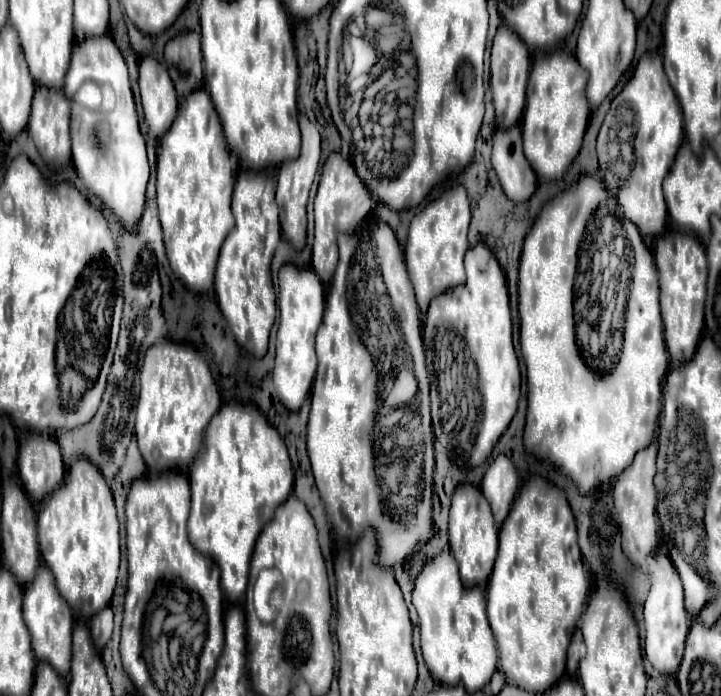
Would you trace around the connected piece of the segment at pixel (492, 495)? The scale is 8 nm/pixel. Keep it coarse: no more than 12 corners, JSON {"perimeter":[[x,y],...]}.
{"perimeter":[[499,454],[485,472],[481,492],[503,524],[517,494],[513,462]]}

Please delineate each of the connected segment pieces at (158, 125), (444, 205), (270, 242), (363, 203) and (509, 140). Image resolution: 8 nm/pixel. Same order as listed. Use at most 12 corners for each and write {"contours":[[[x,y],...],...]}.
{"contours":[[[151,56],[139,64],[149,132],[161,138],[177,116],[167,68]],[[463,186],[411,220],[405,266],[421,320],[465,284],[471,208]],[[239,174],[217,304],[237,344],[267,354],[281,240],[275,176]],[[339,152],[315,196],[313,270],[337,266],[337,236],[351,236],[373,208],[353,164]],[[519,126],[495,132],[491,162],[511,202],[533,196],[537,178]]]}

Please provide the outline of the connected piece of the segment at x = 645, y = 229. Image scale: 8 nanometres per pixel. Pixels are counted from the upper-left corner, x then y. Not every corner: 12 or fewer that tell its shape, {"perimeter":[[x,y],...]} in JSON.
{"perimeter":[[643,56],[597,136],[599,174],[641,236],[665,232],[661,182],[679,100]]}

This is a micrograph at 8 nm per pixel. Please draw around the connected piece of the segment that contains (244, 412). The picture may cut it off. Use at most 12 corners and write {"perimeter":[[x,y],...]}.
{"perimeter":[[251,404],[209,422],[191,472],[191,544],[245,596],[249,552],[293,490]]}

